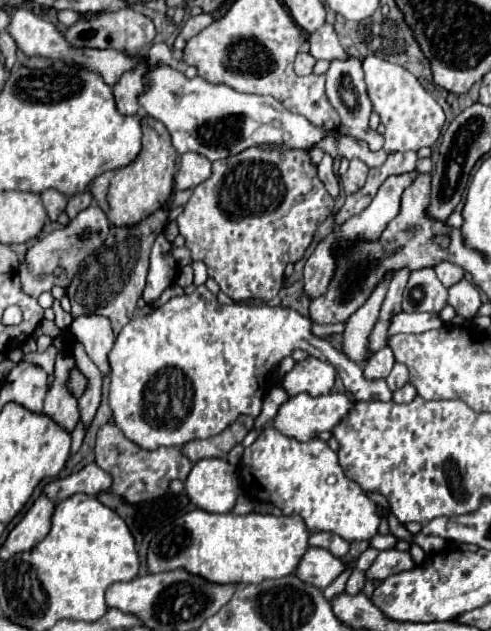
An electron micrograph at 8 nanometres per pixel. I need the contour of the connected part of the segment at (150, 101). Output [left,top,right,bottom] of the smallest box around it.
[139,63,327,161]

